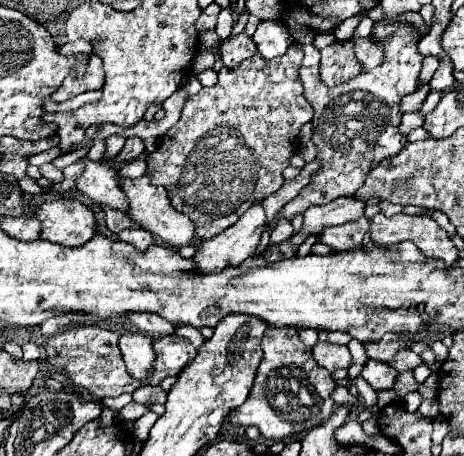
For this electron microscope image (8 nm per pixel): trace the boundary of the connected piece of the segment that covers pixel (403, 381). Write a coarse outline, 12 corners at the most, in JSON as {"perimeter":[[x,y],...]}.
{"perimeter":[[413,370],[399,373],[393,390],[402,400],[418,390]]}

